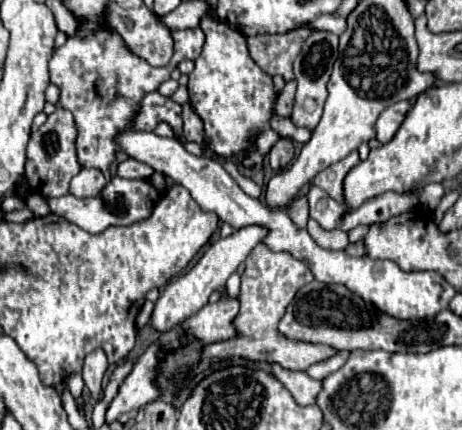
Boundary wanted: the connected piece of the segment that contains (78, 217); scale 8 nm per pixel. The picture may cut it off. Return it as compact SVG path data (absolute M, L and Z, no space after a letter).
M114 176L112 178L112 202L104 194L98 194L96 198L84 198L84 200L72 194L66 194L60 198L48 198L48 206L54 214L78 224L86 232L100 234L102 230L110 226L132 226L134 222L142 222L142 218L150 216L150 210L154 210L158 198L162 198L162 194L158 192L158 188L150 184L150 180L126 180L126 178Z

